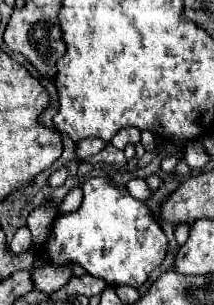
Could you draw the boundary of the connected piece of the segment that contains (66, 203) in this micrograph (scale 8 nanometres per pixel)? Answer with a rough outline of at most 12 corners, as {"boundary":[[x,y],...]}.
{"boundary":[[79,186],[57,206],[57,216],[69,214],[81,206]]}

